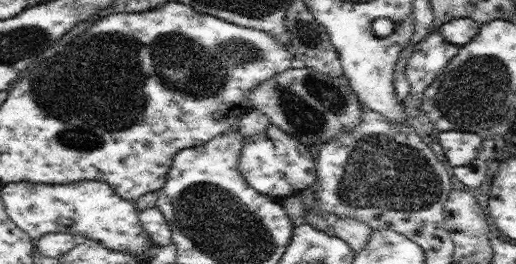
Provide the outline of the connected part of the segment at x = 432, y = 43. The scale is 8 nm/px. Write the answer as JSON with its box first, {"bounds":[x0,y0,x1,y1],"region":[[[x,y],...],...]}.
{"bounds":[405,30,461,100],"region":[[[439,30],[415,44],[405,67],[411,96],[421,100],[426,88],[457,56],[460,48],[461,46],[445,40]]]}

